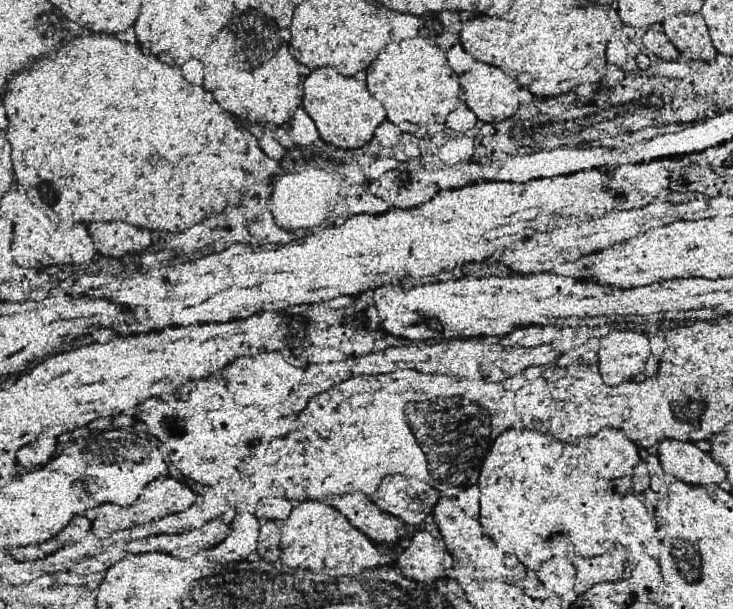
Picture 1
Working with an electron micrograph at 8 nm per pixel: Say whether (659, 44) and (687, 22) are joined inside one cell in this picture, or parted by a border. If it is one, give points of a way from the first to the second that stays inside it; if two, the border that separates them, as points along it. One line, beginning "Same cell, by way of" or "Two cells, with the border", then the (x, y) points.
Two cells, with the border (662, 22), (667, 37), (671, 40), (671, 43), (673, 43), (673, 45), (675, 45), (675, 47), (679, 49), (681, 57)

